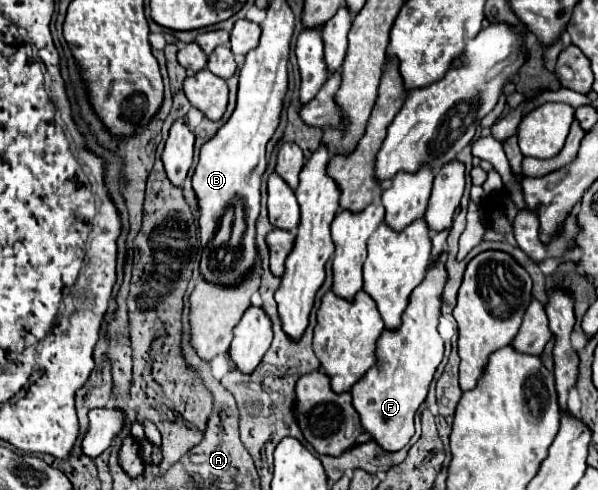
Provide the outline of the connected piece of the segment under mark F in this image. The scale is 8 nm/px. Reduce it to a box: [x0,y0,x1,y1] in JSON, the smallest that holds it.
[352,251,446,451]

